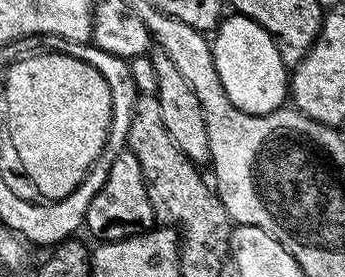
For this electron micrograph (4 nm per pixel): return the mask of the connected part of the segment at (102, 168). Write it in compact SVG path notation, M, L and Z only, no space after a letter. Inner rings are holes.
M92 43L70 44L67 52L70 57L86 61L91 67L95 67L95 71L99 71L99 75L103 75L103 79L107 79L107 87L111 87L113 114L111 115L111 127L109 128L107 143L103 147L97 162L89 168L89 173L83 179L83 183L79 183L77 193L73 194L73 197L66 201L65 204L61 203L58 207L54 203L51 207L45 209L34 208L24 204L19 210L20 216L23 217L23 231L21 230L21 233L24 240L29 243L34 241L37 245L49 245L48 247L56 247L62 241L70 240L76 234L73 232L77 228L80 230L84 226L87 207L91 207L91 199L95 199L95 195L99 195L99 187L103 187L103 183L107 179L107 171L111 171L109 157L119 155L119 151L126 148L127 131L131 127L131 115L139 96L135 87L135 79L131 79L129 61L126 58L111 55Z

